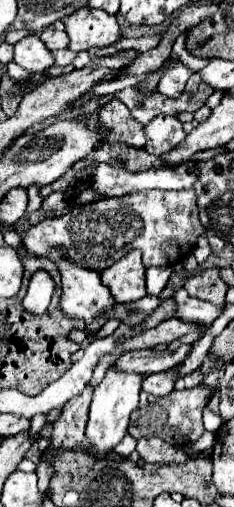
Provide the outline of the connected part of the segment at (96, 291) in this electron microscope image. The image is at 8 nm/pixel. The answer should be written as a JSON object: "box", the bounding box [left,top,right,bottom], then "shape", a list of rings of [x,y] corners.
{"box":[48,247,114,323],"shape":[[[60,247],[52,249],[52,253],[48,255],[62,277],[62,309],[70,319],[92,323],[98,319],[100,311],[108,309],[114,303],[114,299],[102,285],[100,273],[84,269],[82,265],[72,265],[72,261],[62,255],[64,249]]]}

